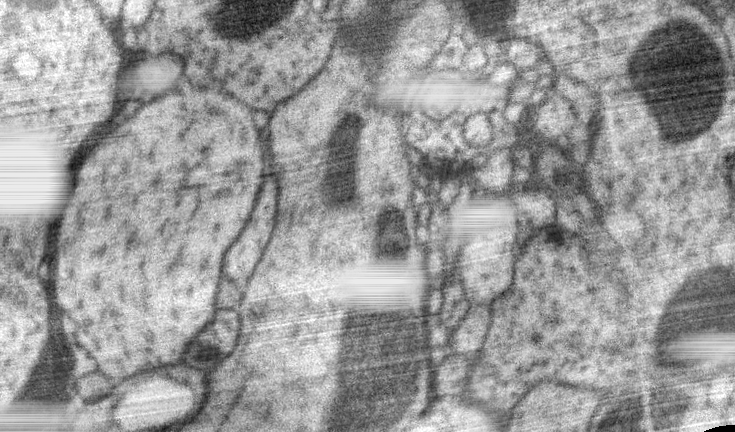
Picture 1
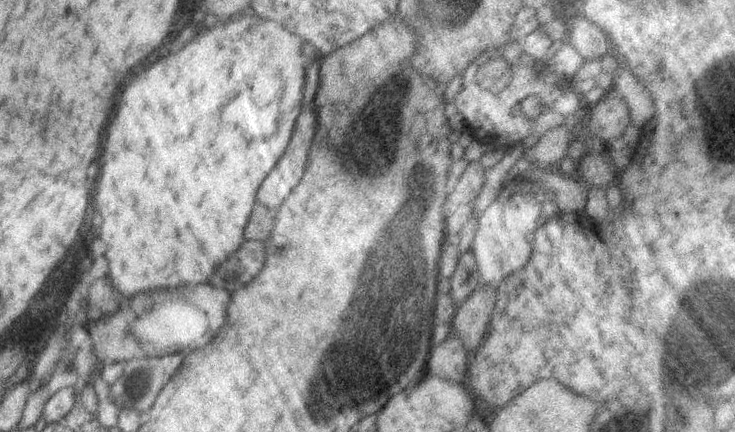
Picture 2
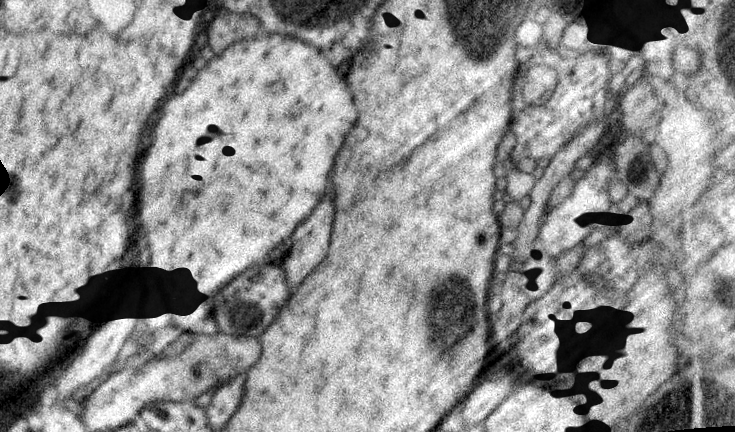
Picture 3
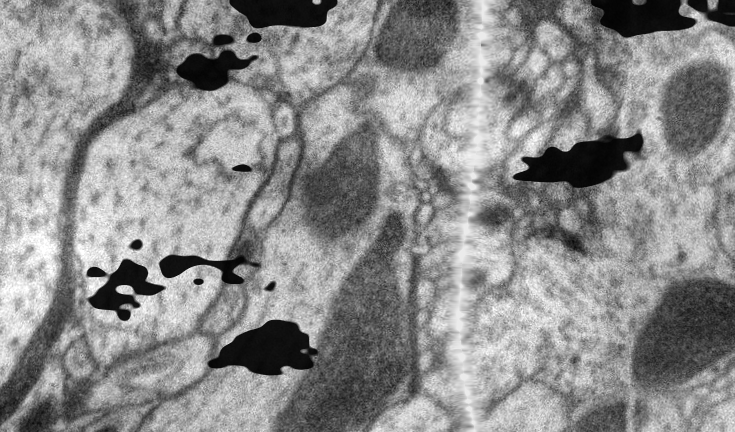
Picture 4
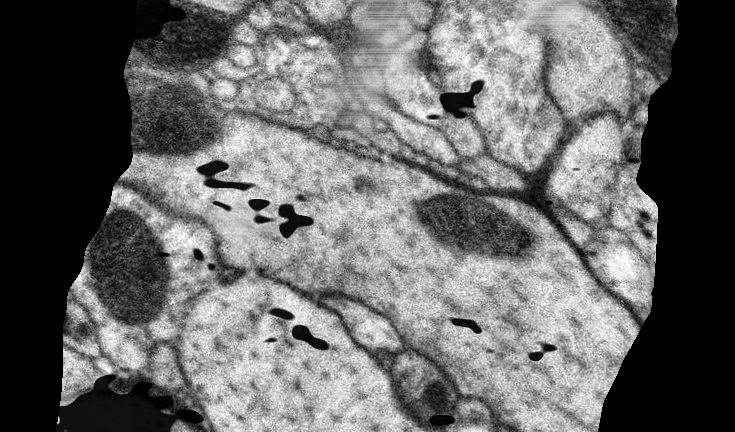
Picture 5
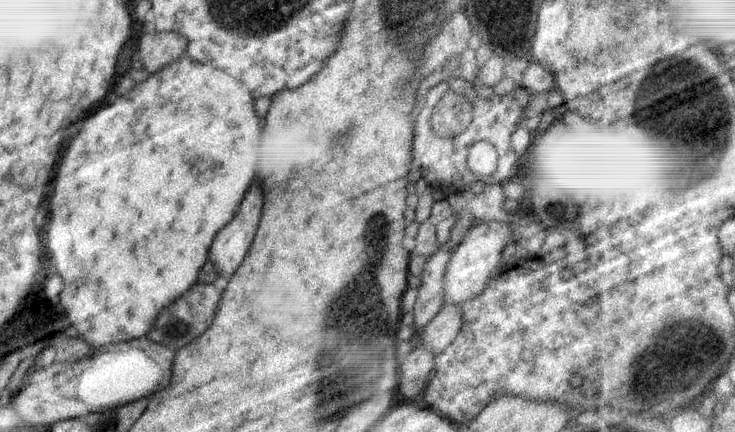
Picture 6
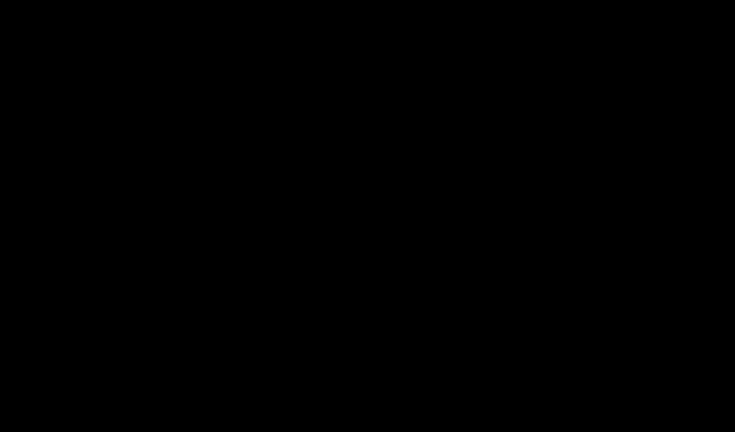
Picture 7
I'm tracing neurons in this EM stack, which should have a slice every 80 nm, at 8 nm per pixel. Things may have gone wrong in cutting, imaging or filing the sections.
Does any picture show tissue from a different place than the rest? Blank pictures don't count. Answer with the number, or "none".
none

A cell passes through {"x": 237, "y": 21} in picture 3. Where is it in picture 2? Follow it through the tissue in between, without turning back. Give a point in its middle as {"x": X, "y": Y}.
{"x": 227, "y": 0}

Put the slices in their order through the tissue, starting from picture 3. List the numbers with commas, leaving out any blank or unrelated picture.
3, 5, 6, 1, 2, 4

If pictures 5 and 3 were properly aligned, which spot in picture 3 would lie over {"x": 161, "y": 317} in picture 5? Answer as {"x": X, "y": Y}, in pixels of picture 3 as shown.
{"x": 284, "y": 22}

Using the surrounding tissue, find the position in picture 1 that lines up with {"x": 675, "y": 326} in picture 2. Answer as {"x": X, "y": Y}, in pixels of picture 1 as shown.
{"x": 664, "y": 317}

